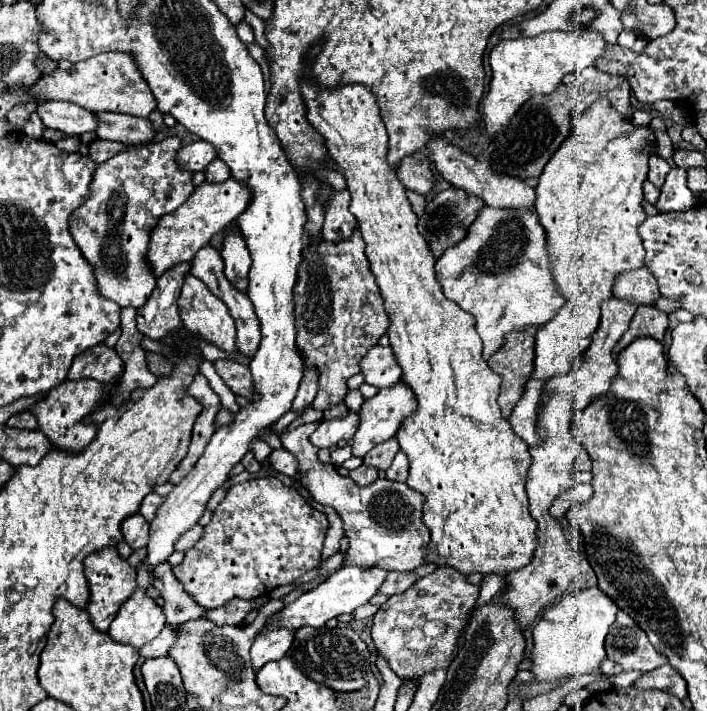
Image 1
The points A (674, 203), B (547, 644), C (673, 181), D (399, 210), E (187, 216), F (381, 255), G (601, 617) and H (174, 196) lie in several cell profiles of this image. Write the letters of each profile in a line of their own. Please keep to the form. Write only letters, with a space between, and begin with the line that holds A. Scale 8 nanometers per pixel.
A C
B G
D F
E
H

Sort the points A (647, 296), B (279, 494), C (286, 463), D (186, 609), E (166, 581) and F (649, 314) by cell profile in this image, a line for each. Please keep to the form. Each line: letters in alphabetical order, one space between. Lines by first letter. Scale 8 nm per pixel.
A
B
C
D E
F

